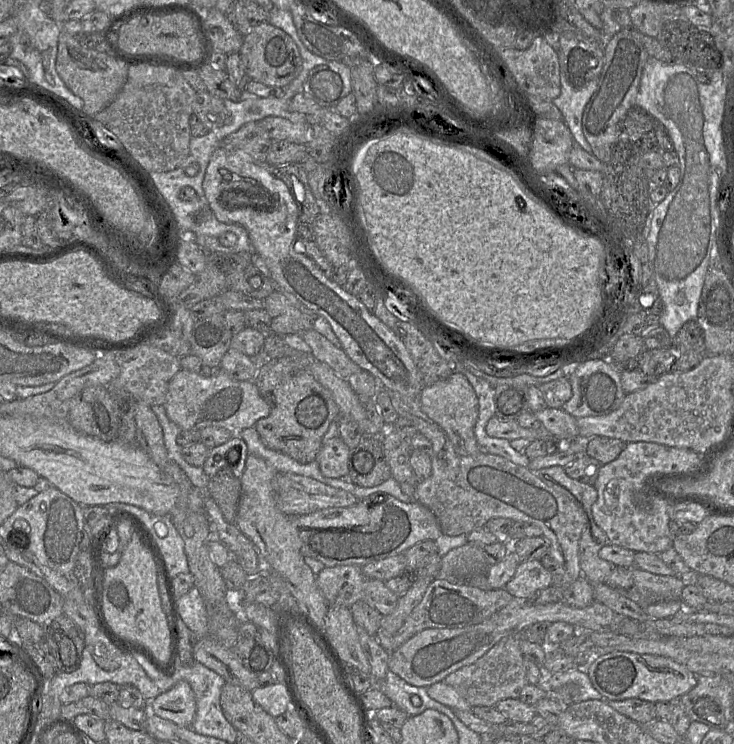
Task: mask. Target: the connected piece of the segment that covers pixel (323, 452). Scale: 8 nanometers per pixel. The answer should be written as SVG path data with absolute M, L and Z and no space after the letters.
M340 437L324 443L316 457L320 471L328 478L347 478L350 449Z

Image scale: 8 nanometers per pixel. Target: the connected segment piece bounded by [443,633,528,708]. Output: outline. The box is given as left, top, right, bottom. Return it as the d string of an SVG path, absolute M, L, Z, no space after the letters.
M511 633L503 637L475 663L462 667L448 675L443 681L453 687L471 707L495 707L505 699L520 697L523 687L528 683L523 663L520 641L523 633Z

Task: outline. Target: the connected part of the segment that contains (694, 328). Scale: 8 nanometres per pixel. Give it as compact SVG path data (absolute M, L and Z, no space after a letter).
M688 321L682 325L673 338L676 360L671 372L684 372L697 366L706 356L704 334L697 321Z

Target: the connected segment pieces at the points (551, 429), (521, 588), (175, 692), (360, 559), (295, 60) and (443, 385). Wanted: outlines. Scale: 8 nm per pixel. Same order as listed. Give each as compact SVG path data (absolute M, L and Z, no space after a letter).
M546 407L534 412L534 415L542 423L543 429L560 441L569 442L579 438L576 418L562 408Z
M540 560L520 562L514 576L504 587L519 601L529 601L539 591L552 585L551 573Z
M181 680L148 702L149 710L158 717L181 727L191 727L196 714L196 701L188 682Z
M374 493L356 504L347 507L329 507L296 517L296 527L301 540L300 552L303 557L312 557L325 567L358 565L381 560L403 553L415 544L435 541L443 532L435 515L416 500L405 503L386 493Z
M268 21L255 25L244 35L239 54L249 78L267 86L286 87L302 69L302 58L293 39Z
M454 373L445 379L424 386L419 400L423 412L442 428L459 455L473 455L481 450L474 434L479 413L478 397L464 374Z

